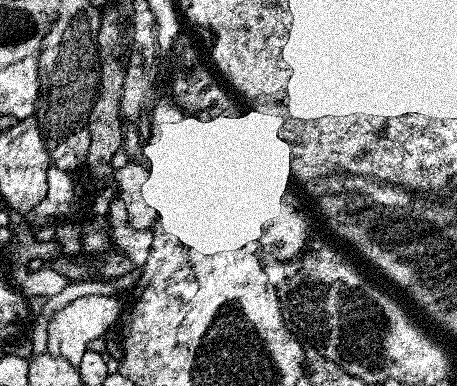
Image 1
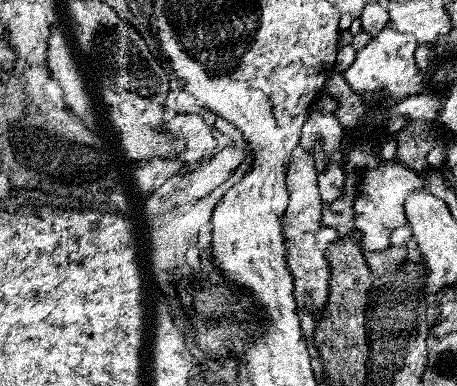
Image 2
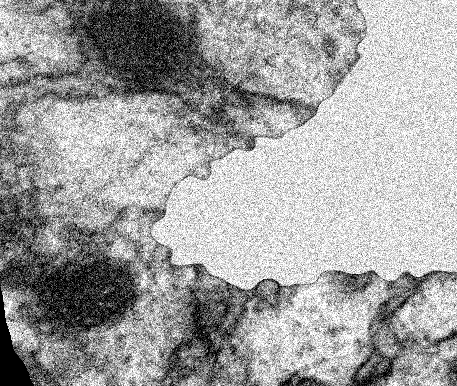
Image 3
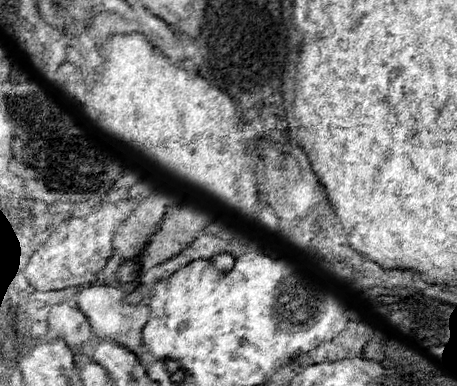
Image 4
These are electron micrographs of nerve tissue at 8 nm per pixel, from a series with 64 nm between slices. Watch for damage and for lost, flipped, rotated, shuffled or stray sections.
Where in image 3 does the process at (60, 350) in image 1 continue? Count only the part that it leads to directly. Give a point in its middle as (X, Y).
(319, 331)

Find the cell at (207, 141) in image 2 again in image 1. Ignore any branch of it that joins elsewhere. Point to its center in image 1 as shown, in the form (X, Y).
(279, 230)

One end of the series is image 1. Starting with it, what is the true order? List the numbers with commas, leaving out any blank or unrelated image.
1, 2, 3, 4

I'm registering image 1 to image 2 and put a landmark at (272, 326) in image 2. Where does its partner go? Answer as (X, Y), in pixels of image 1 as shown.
(182, 56)

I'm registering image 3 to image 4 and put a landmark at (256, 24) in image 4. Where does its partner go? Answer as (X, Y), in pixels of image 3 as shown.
(144, 25)

